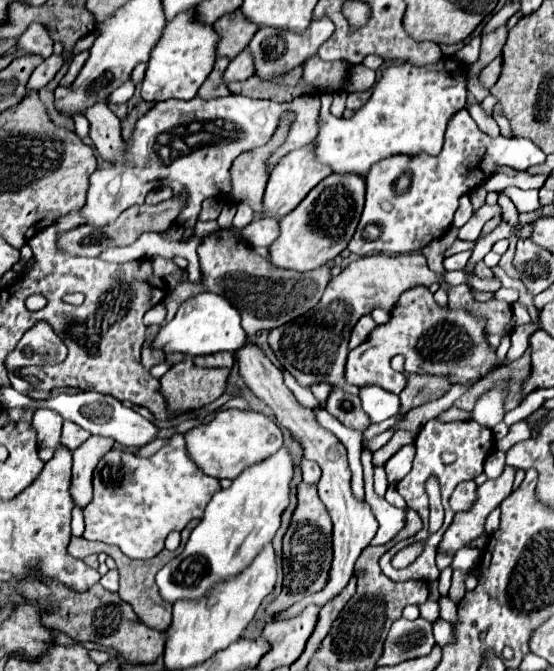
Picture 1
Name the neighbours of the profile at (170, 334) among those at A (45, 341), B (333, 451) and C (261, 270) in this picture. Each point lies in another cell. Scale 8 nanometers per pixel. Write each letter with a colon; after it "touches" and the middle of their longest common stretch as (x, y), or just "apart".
A: apart
B: touches (240, 347)
C: touches (219, 295)

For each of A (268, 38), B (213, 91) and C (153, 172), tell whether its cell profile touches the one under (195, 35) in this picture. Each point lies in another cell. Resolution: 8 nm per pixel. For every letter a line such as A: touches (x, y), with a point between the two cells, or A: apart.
A: apart
B: touches (207, 76)
C: touches (174, 98)

